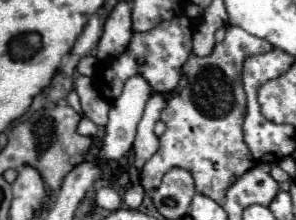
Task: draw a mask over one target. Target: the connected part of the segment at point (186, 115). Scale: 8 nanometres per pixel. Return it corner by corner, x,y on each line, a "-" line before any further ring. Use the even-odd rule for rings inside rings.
227,26
225,40
217,42
209,56
189,54
185,66
181,68
181,72
189,76
187,84
179,90
179,94
171,94
161,110
161,122
167,126
167,130
159,138
159,150
139,170
141,186
147,192
157,188
163,174
167,174
171,168
185,168
191,172
201,194
219,200
241,174
255,166
255,160
243,140
245,90
241,72
247,56
263,54
271,48
273,46
267,40
253,36
243,28

